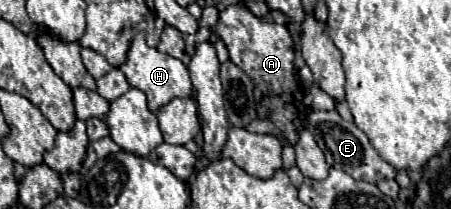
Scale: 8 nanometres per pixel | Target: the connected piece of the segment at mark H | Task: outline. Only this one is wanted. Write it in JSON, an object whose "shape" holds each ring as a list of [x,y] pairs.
{"shape":[[[144,33],[136,35],[136,39],[132,41],[132,47],[128,51],[128,61],[120,69],[124,71],[124,75],[126,75],[126,79],[132,87],[146,93],[148,109],[152,113],[156,113],[160,107],[168,105],[176,97],[192,97],[192,93],[194,93],[186,65],[180,59],[174,59],[170,55],[160,53],[154,47],[148,47],[146,39],[144,39]]]}

